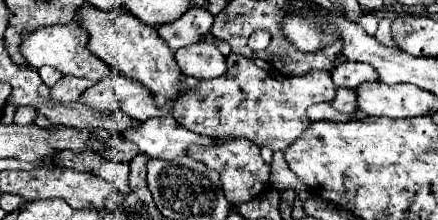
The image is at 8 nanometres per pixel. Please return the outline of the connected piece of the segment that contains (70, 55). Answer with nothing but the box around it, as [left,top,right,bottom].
[21,19,117,81]

